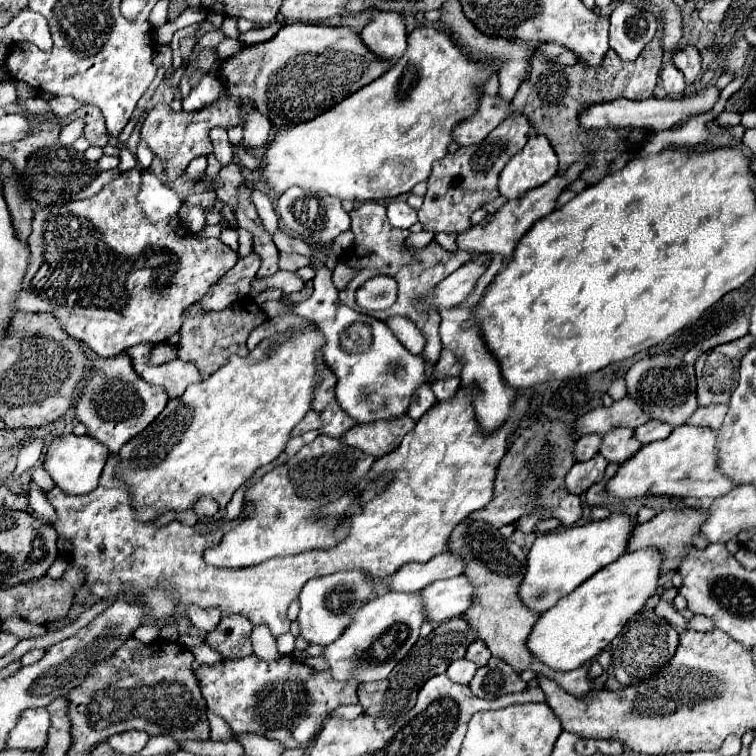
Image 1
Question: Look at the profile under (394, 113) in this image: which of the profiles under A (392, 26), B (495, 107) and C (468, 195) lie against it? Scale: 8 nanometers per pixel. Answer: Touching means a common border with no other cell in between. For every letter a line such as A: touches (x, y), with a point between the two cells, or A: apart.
A: touches (403, 53)
B: touches (466, 119)
C: touches (432, 166)

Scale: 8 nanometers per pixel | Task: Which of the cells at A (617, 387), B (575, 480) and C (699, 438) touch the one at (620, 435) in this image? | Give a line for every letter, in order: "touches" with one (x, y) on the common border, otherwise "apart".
A: apart
B: touches (603, 457)
C: touches (630, 456)

